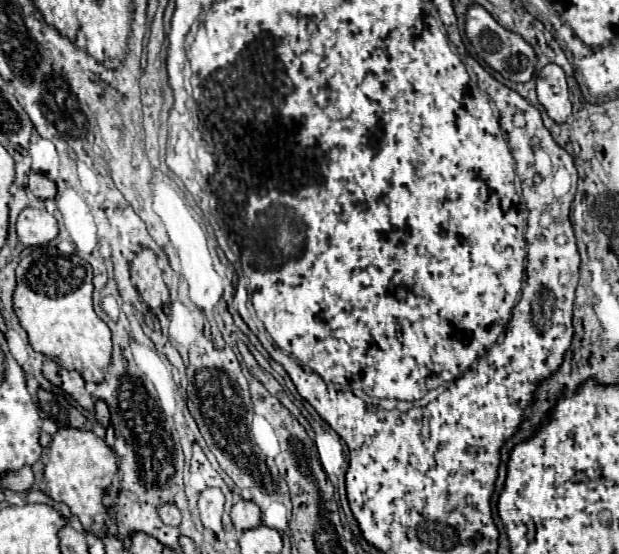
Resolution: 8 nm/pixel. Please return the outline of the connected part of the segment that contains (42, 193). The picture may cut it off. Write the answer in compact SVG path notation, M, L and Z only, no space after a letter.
M31 172L31 174L29 174L29 190L31 190L37 198L41 198L41 200L55 198L55 194L57 194L55 182L49 180L47 176L39 174L39 172Z

